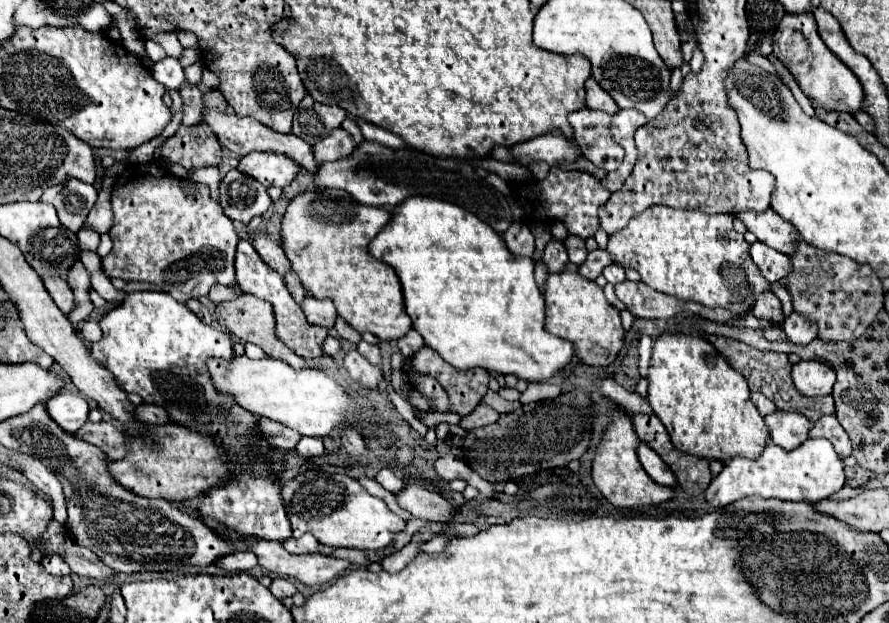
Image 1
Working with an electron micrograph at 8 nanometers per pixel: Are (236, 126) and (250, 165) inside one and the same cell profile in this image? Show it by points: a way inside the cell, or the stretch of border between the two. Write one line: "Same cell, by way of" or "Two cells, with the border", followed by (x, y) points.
Two cells, with the border (237, 159), (254, 152), (281, 154), (286, 155), (297, 163), (300, 170)

